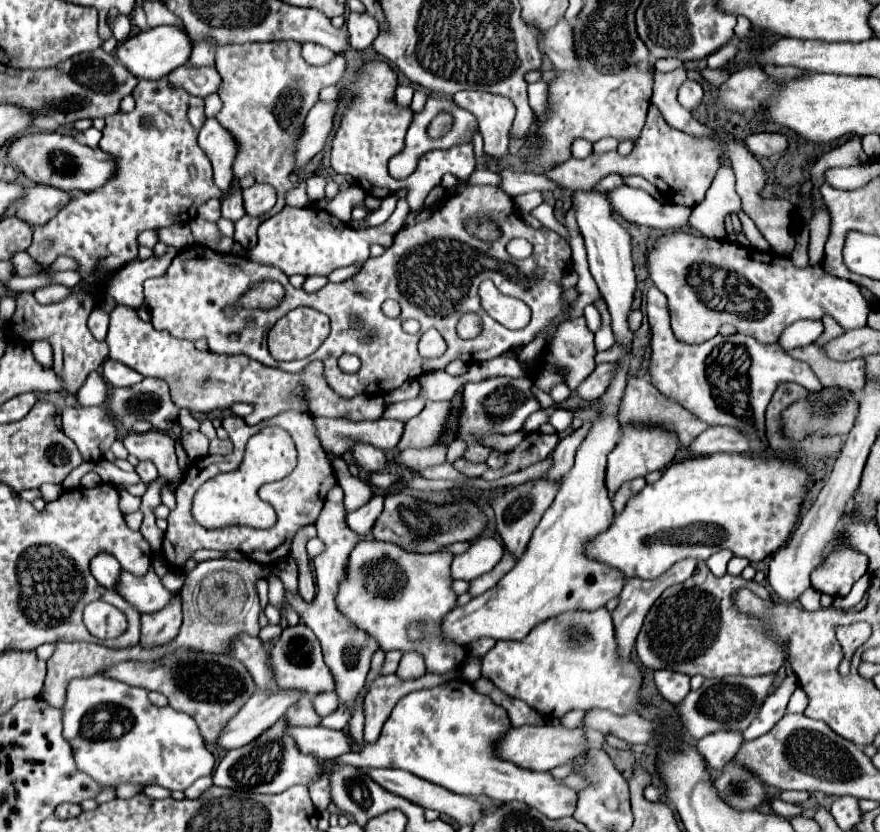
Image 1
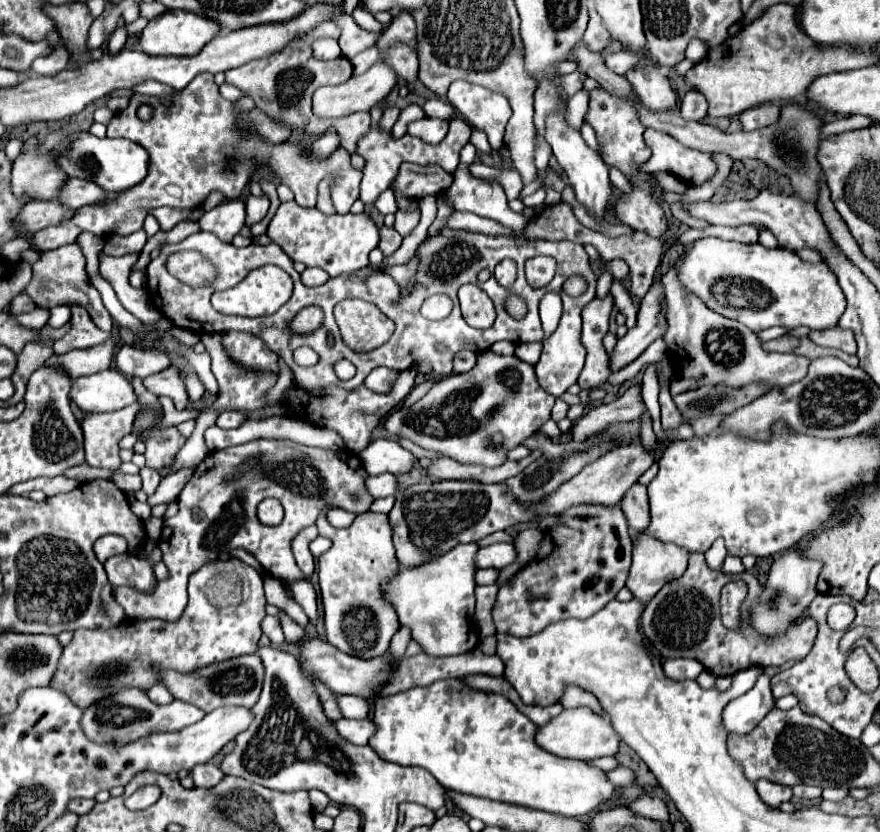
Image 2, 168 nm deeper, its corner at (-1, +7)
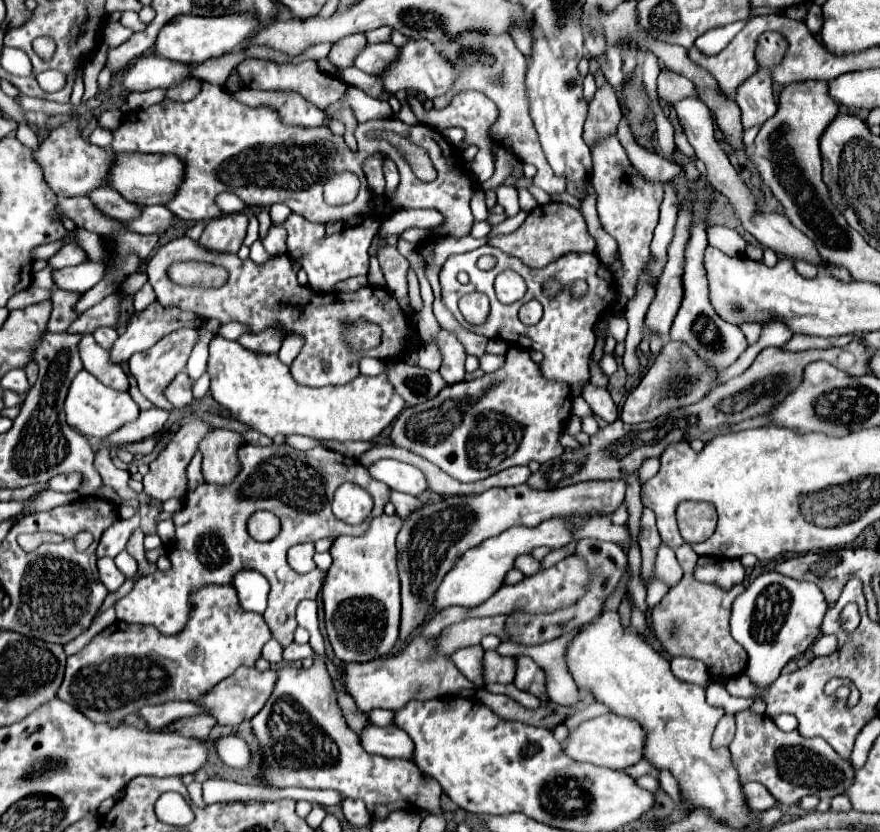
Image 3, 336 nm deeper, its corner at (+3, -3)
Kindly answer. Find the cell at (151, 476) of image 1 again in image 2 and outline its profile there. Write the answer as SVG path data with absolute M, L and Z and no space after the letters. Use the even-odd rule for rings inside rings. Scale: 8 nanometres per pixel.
M143 467L139 475L143 479L143 491L147 495L153 495L155 489L157 489L157 485L159 485L159 481L161 481L161 475L155 469L151 469L151 467Z

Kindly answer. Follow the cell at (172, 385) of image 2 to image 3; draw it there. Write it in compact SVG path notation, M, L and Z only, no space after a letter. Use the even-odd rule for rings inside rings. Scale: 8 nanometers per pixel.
M179 373L177 379L171 381L171 385L167 387L165 395L167 399L175 405L175 409L185 409L191 401L193 401L193 395L191 395L191 379L187 373Z

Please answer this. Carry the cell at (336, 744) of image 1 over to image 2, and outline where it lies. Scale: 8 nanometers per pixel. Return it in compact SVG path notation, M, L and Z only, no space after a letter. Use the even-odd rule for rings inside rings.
M339 719L339 721L333 721L337 733L345 739L345 741L351 741L353 745L367 745L371 733L375 733L375 725L371 719L361 719L361 721L355 721L355 719Z

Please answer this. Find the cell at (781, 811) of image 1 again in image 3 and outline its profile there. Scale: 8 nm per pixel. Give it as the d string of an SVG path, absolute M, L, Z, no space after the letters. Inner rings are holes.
M745 783L743 797L745 797L747 807L751 807L751 811L765 811L765 809L775 807L773 795L761 783Z

